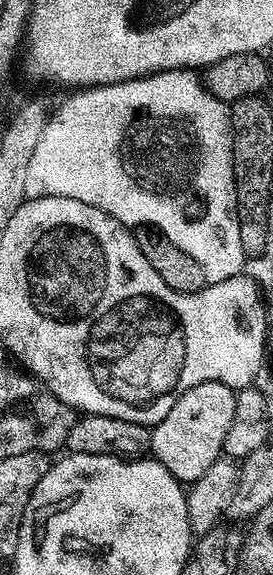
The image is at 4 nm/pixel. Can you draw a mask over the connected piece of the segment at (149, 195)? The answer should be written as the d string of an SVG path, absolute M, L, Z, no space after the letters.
M193 69L165 70L159 74L150 74L147 78L133 78L127 82L117 82L107 86L92 86L79 89L69 97L74 101L74 130L44 130L40 140L36 140L36 152L28 160L24 176L26 198L47 198L48 196L68 196L72 200L84 200L100 208L127 228L154 228L169 242L176 244L180 252L188 252L196 264L206 272L207 279L231 278L240 273L240 263L244 258L243 250L234 250L234 226L238 223L236 192L232 188L232 143L230 140L230 111L206 87L205 81L198 78Z

